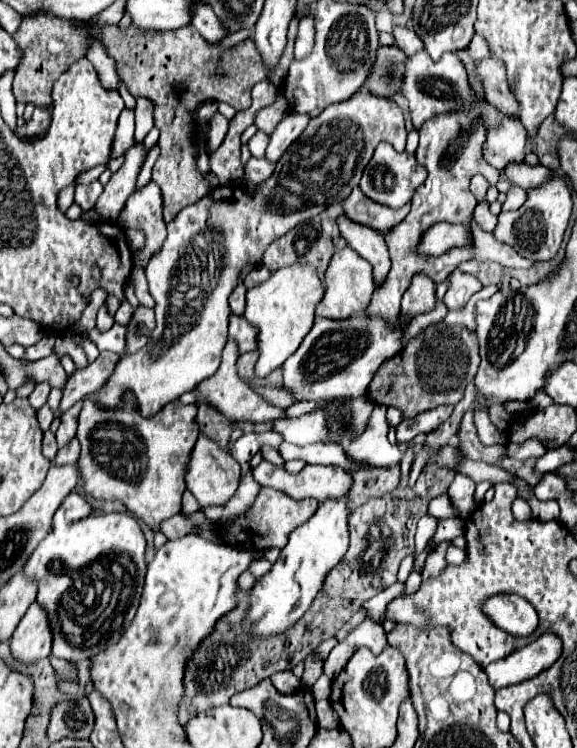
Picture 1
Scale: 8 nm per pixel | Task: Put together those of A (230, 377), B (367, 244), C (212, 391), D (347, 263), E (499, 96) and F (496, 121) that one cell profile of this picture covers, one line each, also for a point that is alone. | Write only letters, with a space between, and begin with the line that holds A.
A C
B
D
E
F

